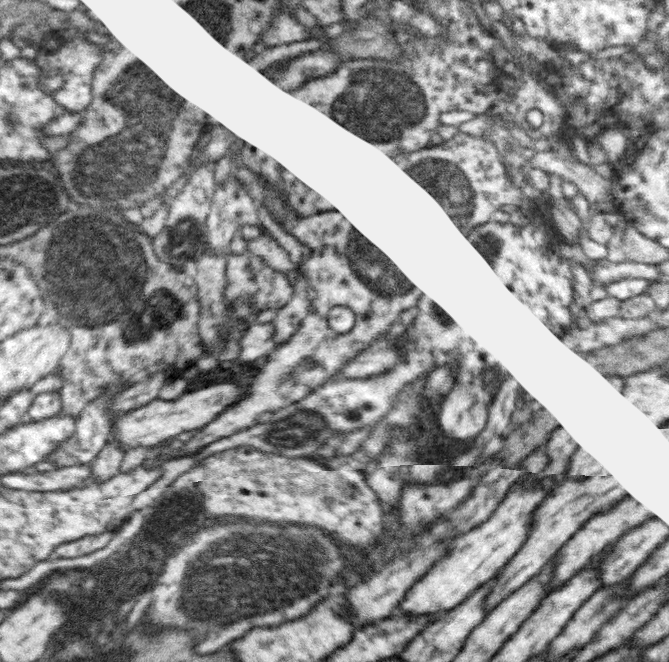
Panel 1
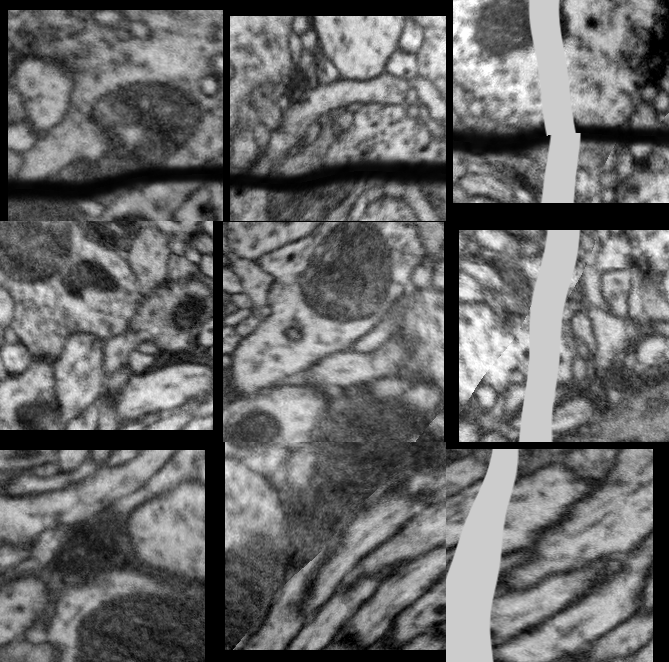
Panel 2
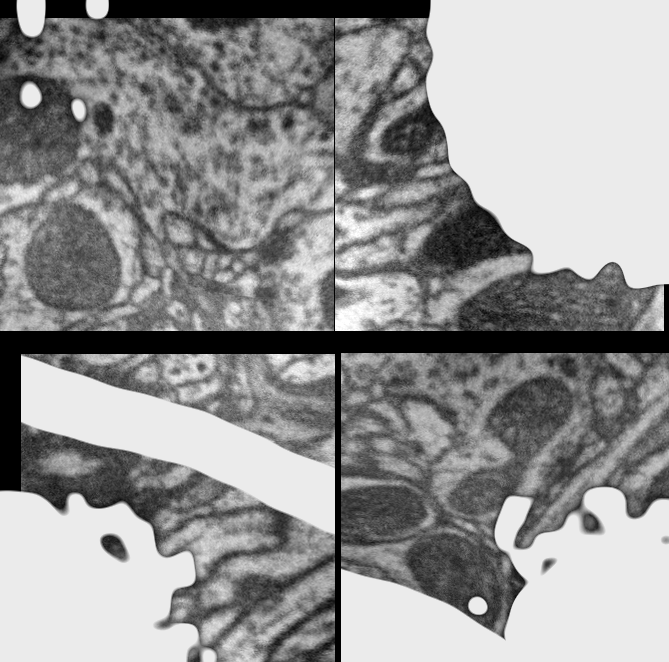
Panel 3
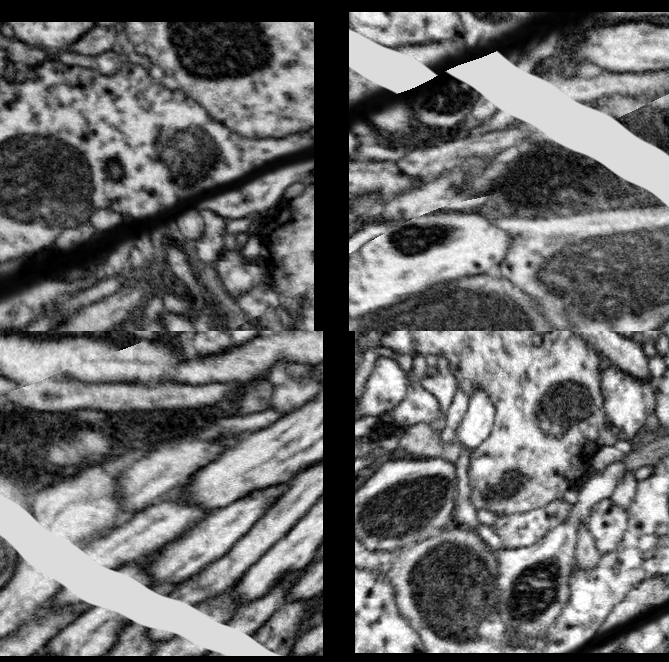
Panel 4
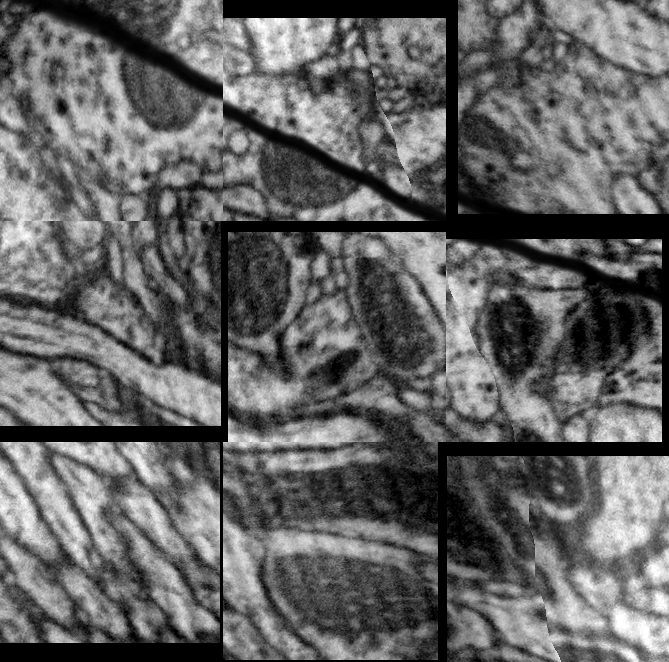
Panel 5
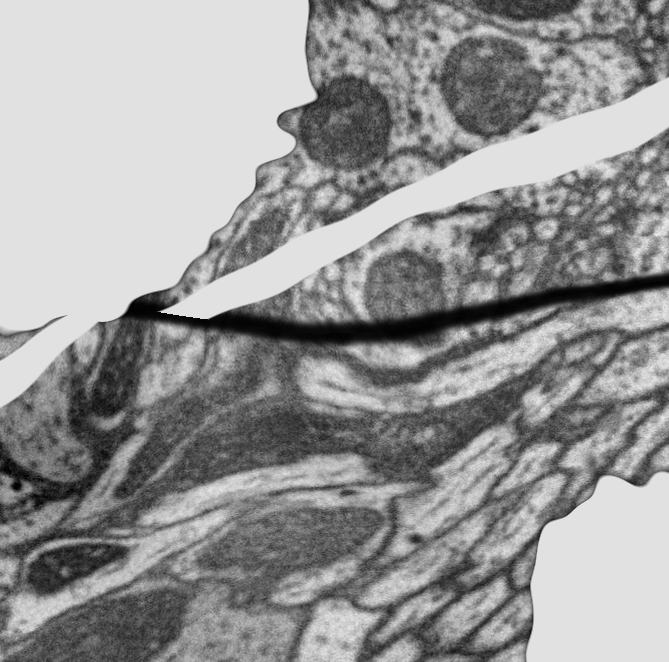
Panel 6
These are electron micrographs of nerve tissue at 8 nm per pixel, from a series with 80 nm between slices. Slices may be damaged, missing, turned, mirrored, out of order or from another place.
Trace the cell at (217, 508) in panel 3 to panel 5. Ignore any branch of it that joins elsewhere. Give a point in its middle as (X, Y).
(83, 374)

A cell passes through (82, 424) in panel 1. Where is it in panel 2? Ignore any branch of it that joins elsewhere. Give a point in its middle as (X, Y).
(81, 378)

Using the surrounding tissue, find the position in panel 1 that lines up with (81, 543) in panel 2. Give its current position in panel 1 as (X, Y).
(167, 510)

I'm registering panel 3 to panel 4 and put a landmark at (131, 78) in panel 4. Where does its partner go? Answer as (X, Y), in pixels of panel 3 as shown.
(130, 23)

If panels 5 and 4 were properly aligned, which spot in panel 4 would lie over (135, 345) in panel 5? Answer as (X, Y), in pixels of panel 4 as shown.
(220, 341)

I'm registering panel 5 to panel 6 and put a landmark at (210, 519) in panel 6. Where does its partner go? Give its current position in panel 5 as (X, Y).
(417, 564)

